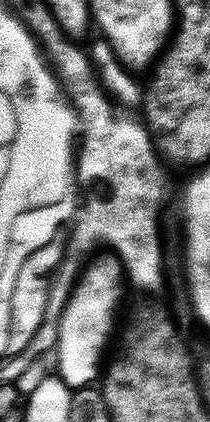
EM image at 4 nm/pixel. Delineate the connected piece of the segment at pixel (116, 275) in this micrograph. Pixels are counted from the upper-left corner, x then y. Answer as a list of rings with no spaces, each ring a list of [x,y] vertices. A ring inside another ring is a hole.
[[[104,252],[100,255],[102,256],[94,262],[92,260],[81,273],[56,326],[58,354],[62,357],[60,368],[62,373],[60,374],[74,390],[84,388],[95,379],[96,381],[99,379],[102,370],[100,360],[114,328],[116,310],[122,298],[124,273],[120,259],[111,252]]]

